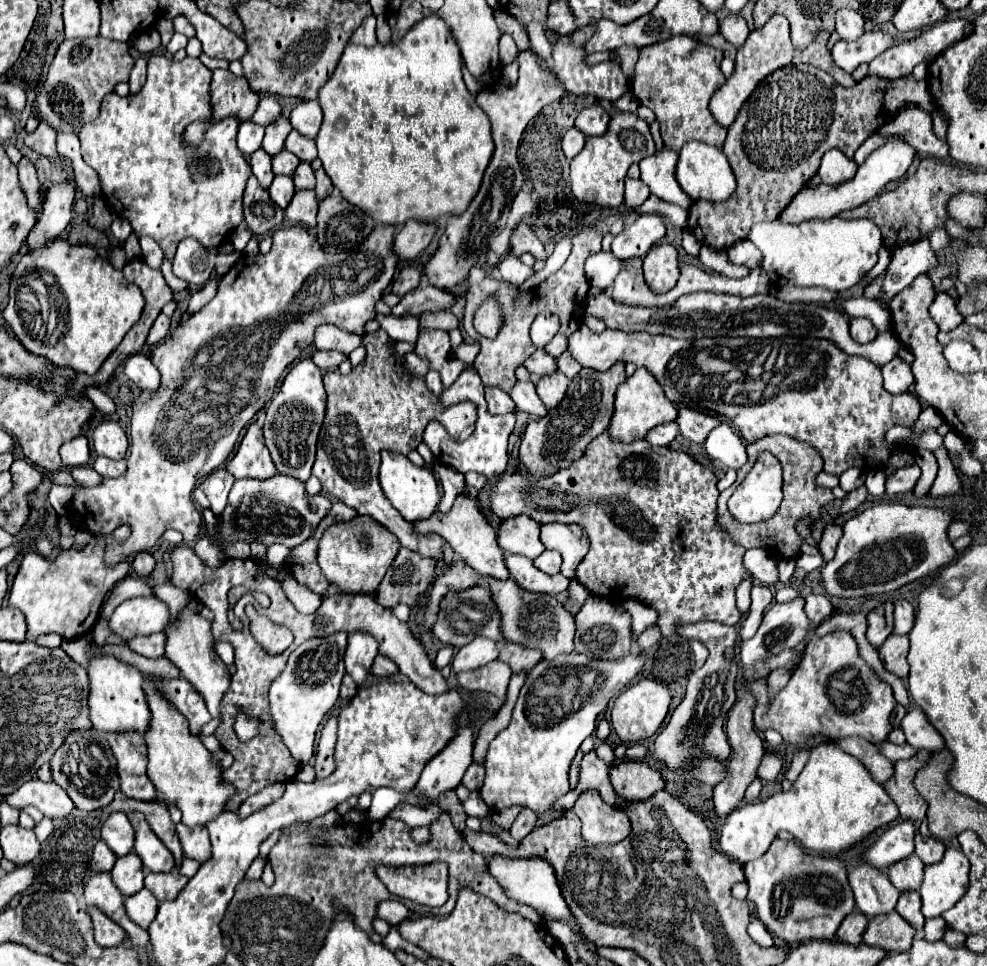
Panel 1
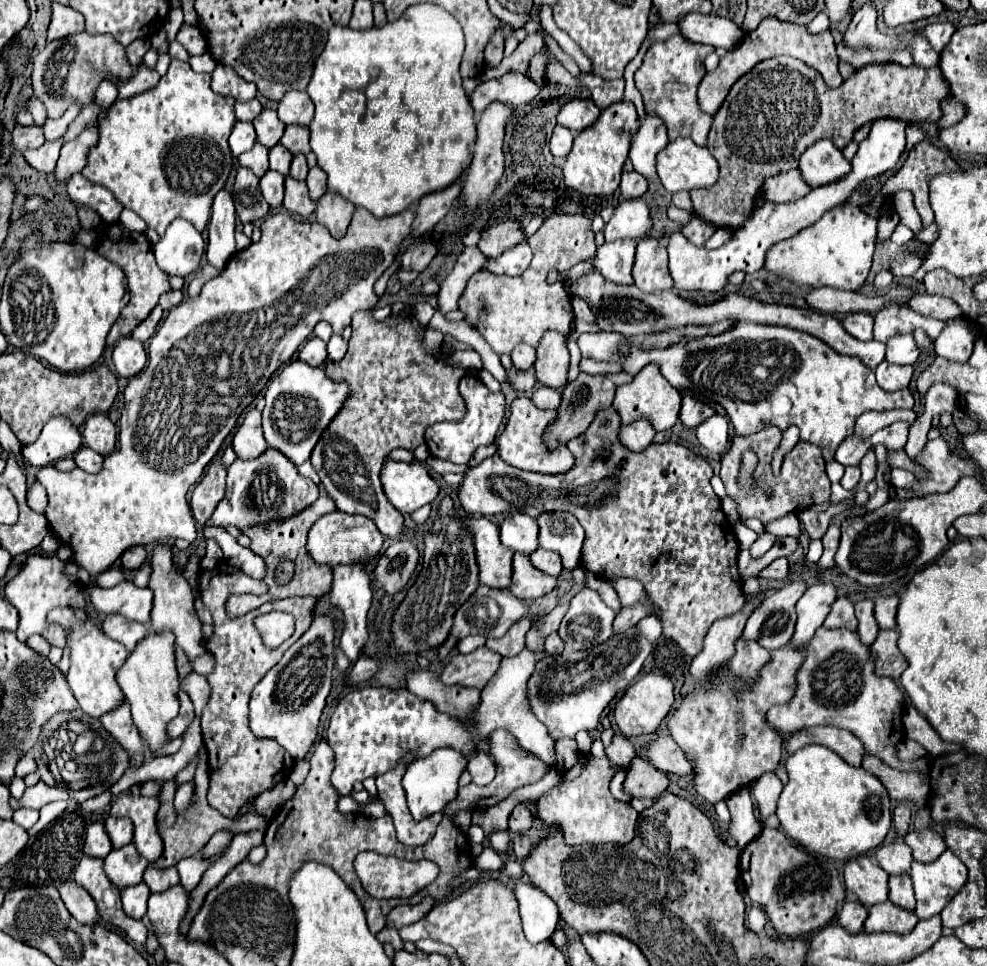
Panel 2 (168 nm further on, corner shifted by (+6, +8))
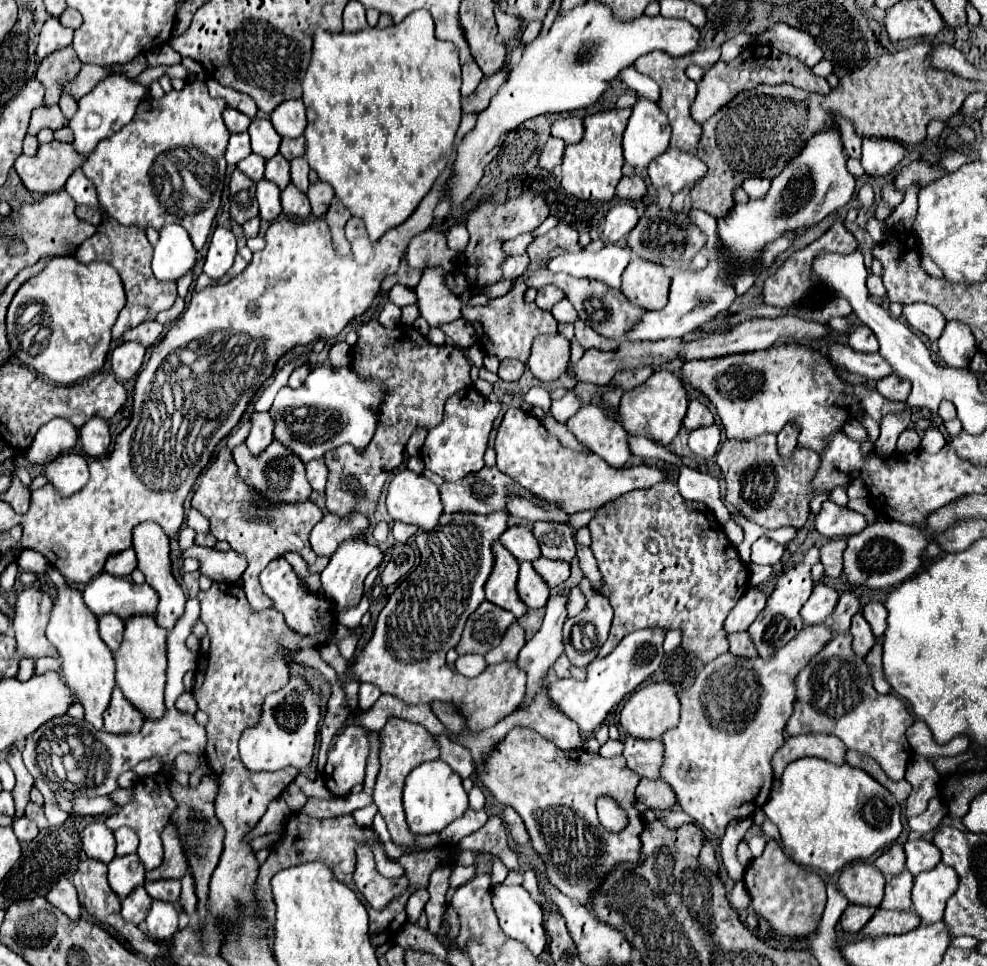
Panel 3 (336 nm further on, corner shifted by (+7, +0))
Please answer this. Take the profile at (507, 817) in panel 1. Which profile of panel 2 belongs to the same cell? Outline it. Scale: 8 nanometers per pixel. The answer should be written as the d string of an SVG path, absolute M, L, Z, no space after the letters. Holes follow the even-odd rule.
M504 830L504 832L494 832L492 836L490 836L490 846L498 852L498 854L504 854L504 852L508 852L508 848L510 848L510 834Z

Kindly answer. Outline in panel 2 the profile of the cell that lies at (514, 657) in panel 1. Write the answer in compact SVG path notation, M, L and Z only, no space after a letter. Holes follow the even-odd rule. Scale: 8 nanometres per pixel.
M522 618L522 620L518 620L518 624L514 624L506 632L506 636L486 638L486 648L492 652L498 652L500 656L514 656L526 648L524 638L526 638L526 632L530 630L530 626L532 626L532 622L528 618Z

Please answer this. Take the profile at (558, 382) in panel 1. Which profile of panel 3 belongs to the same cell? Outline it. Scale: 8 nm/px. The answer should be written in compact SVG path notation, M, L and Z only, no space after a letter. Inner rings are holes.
M537 336L537 340L533 340L527 364L531 362L529 368L537 380L553 382L567 372L569 352L571 348L565 336Z

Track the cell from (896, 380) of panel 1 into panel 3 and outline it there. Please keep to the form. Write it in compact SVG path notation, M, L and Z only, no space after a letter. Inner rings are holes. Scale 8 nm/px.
M895 374L885 376L885 378L881 378L881 380L877 382L877 392L879 392L883 398L893 400L893 402L899 402L899 400L903 402L903 400L907 400L909 388L911 388L909 380L897 378Z

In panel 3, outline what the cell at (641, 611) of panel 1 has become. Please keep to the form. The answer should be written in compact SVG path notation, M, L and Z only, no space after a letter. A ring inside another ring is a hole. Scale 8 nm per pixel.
M680 630L668 631L663 643L663 649L666 655L672 654L674 650L680 645L680 643L681 643L681 631Z

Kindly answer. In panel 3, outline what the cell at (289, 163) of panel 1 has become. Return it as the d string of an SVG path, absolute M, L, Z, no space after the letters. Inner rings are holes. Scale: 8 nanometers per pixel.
M275 154L273 158L267 160L267 164L265 164L265 178L267 178L267 180L275 182L275 184L283 190L283 188L291 182L289 176L291 176L289 162L287 162L281 154Z

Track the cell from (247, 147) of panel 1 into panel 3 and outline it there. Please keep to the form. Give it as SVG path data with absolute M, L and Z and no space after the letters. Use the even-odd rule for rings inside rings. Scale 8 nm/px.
M231 134L229 138L229 146L225 152L225 160L229 166L235 166L239 160L247 158L251 154L251 144L249 144L249 134Z

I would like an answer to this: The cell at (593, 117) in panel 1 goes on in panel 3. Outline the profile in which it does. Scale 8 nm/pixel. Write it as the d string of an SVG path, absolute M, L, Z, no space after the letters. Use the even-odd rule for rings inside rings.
M569 116L569 118L557 120L557 122L551 126L551 136L561 138L561 140L565 140L567 144L579 142L579 140L583 138L583 132L585 132L583 120L577 118L577 116Z

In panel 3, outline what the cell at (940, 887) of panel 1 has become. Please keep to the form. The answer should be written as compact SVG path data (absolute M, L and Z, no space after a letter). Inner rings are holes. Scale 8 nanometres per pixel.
M939 862L933 870L915 876L913 910L921 918L921 924L935 924L943 920L945 904L955 894L957 886L957 872L943 862Z

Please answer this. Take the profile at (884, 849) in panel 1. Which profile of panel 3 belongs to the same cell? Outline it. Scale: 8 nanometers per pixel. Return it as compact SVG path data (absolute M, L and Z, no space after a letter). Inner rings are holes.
M913 756L909 766L907 766L905 780L913 786L911 796L905 800L905 816L911 818L911 816L917 816L917 814L925 812L929 800L933 796L937 796L937 792L939 792L939 788L937 788L939 774L927 762L927 758Z

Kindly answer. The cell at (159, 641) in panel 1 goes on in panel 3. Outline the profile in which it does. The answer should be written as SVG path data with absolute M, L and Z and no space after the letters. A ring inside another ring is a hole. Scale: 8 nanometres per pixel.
M105 614L99 618L101 626L101 638L109 646L111 652L117 652L121 642L123 642L123 632L125 632L125 622L115 616L115 614Z

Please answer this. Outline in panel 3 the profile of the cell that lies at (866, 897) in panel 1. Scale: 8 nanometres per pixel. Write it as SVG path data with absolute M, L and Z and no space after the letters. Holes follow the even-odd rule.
M857 862L843 868L837 886L845 894L849 904L861 904L879 910L883 900L885 878L881 872L877 872L873 864Z

